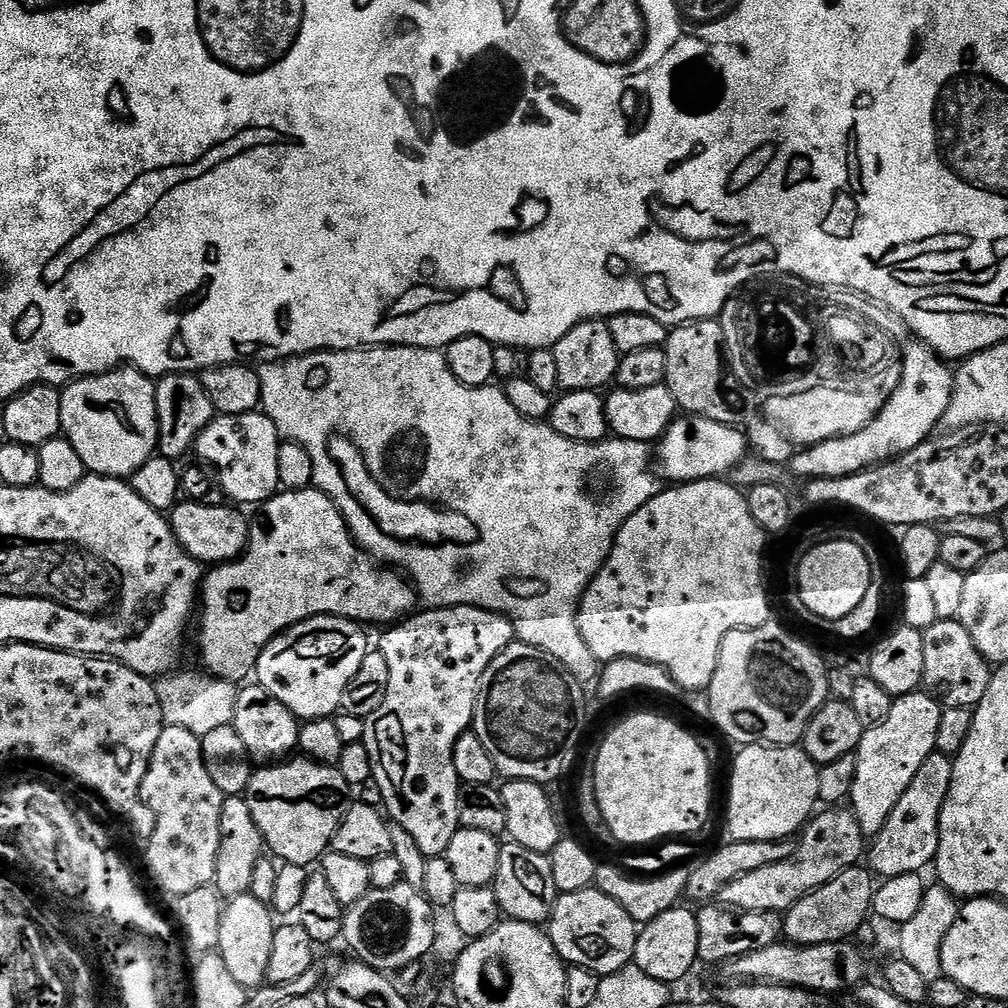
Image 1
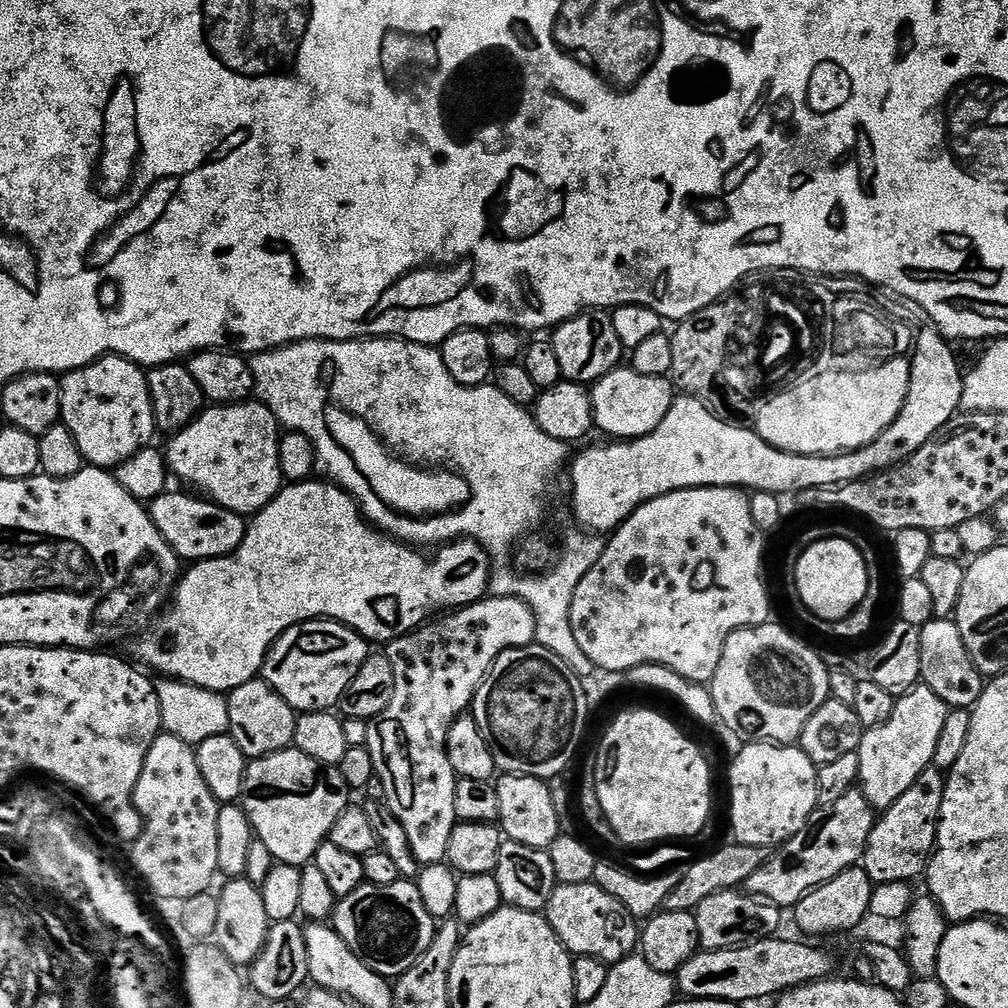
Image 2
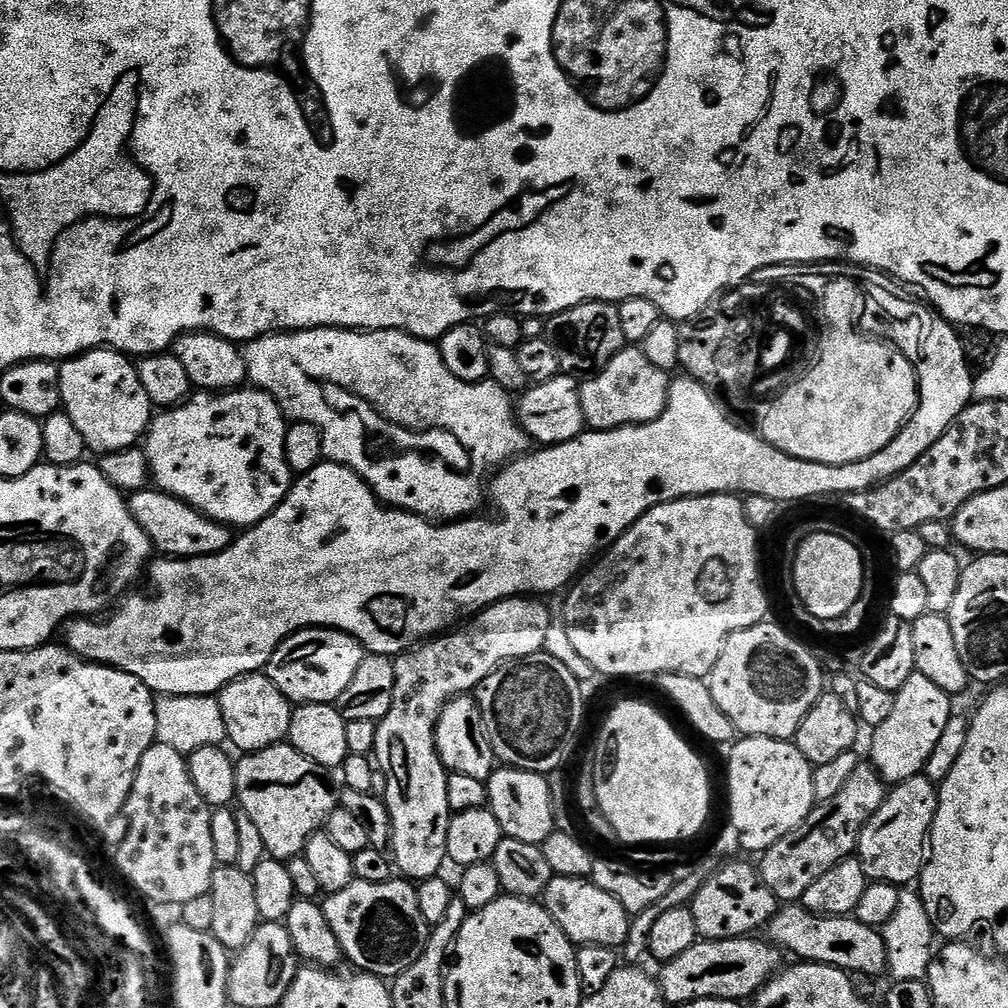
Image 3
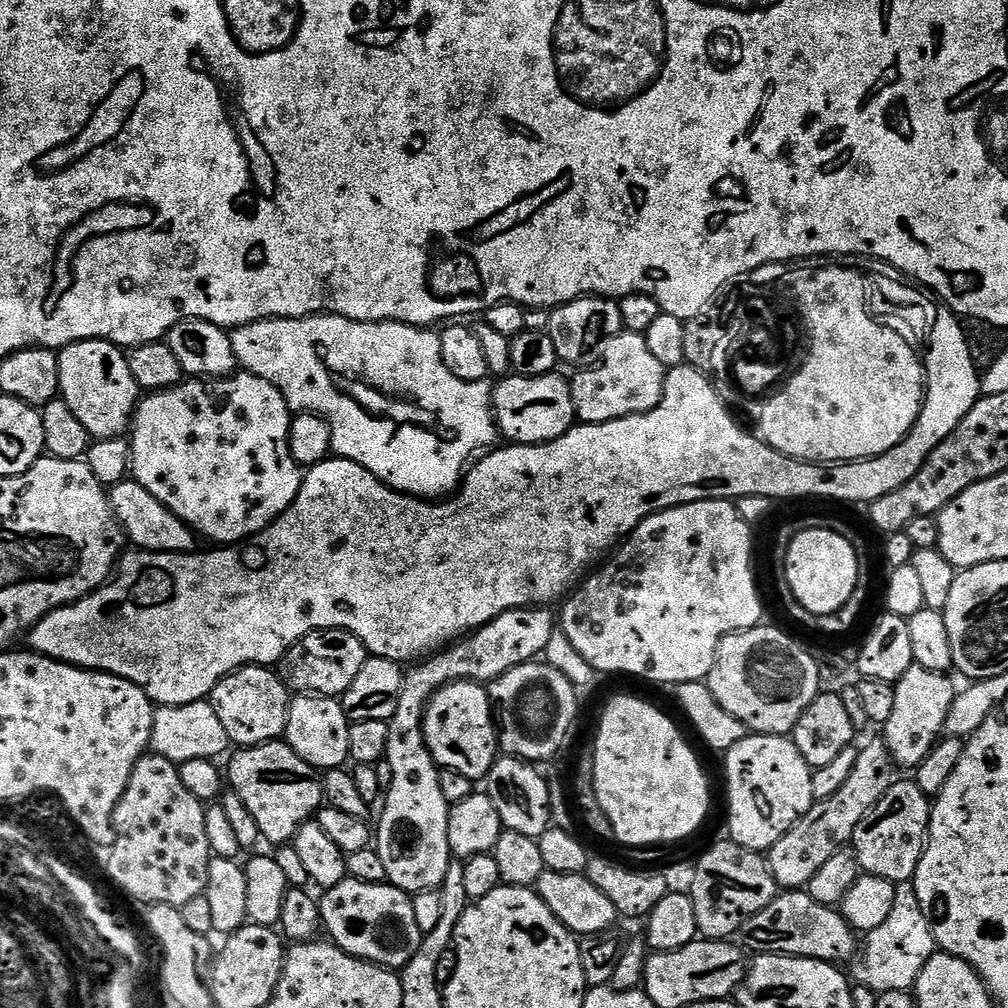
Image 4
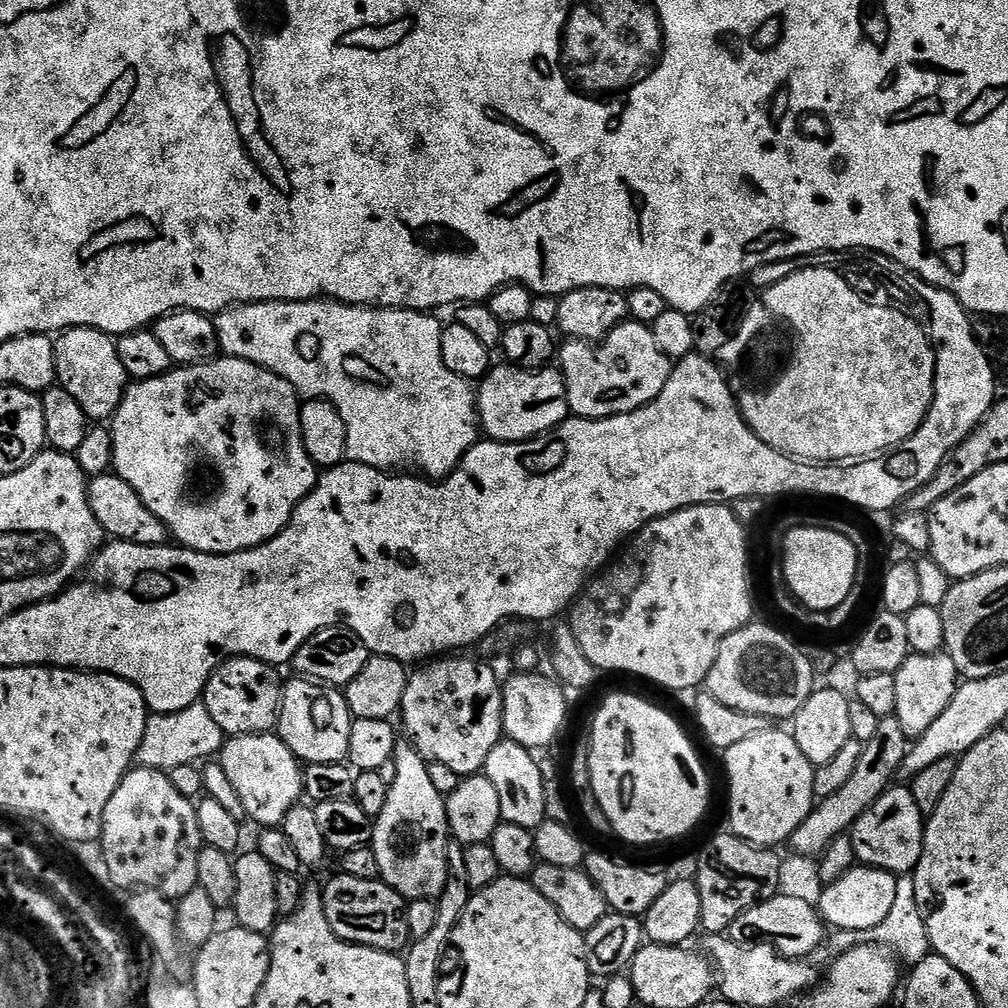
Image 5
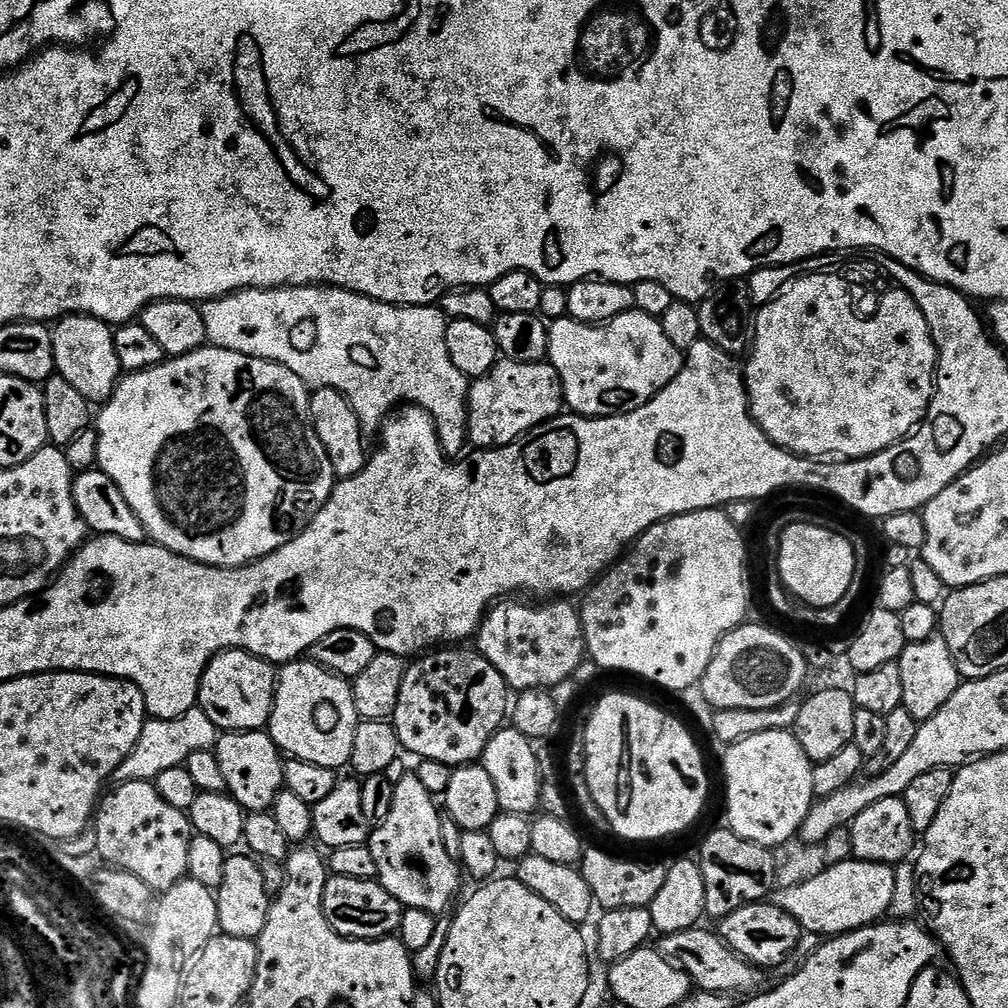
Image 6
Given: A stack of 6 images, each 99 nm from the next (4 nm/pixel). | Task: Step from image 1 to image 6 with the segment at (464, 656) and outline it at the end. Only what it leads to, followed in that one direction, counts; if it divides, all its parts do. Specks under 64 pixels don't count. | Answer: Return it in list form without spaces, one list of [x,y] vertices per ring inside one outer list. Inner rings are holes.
[[[416,775],[397,779],[395,786],[394,806],[390,806],[386,822],[378,825],[367,843],[374,854],[377,877],[381,886],[405,908],[444,914],[448,907],[453,907],[452,899],[460,892],[462,868],[457,857],[448,852],[441,809]]]

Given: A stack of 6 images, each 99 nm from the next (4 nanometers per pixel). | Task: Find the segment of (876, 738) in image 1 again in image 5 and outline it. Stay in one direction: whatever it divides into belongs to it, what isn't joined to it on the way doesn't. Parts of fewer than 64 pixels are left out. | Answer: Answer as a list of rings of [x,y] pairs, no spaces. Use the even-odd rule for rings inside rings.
[[[944,650],[921,656],[910,654],[894,675],[896,678],[894,690],[898,693],[895,715],[898,718],[898,726],[902,726],[902,730],[909,738],[926,734],[926,730],[934,726],[934,722],[942,715],[942,710],[950,706],[962,680],[959,670]]]

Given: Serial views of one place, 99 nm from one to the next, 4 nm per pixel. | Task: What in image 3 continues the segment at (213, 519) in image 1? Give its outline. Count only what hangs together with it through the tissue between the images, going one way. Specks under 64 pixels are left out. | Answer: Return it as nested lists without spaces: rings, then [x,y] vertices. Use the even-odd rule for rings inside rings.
[[[145,490],[131,493],[128,509],[134,514],[138,526],[146,530],[153,549],[165,557],[213,556],[232,547],[234,532],[229,525],[219,524],[217,520],[203,516],[196,508],[191,508],[162,491]]]

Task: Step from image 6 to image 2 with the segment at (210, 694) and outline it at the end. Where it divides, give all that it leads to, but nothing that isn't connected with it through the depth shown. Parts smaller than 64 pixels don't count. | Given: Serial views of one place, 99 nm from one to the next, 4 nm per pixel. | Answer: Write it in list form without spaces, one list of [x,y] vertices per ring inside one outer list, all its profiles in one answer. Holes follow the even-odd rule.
[[[257,678],[238,686],[227,693],[230,722],[227,735],[238,742],[242,754],[249,761],[260,760],[283,748],[293,747],[294,726],[298,715],[295,708],[289,706],[262,678]]]

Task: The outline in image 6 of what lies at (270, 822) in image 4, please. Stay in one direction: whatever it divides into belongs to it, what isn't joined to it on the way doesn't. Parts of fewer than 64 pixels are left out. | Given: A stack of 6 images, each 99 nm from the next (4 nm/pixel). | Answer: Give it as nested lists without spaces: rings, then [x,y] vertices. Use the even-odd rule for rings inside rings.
[[[267,731],[223,733],[214,751],[218,766],[222,766],[222,778],[226,778],[228,795],[243,806],[245,813],[269,811],[284,788],[285,757]]]

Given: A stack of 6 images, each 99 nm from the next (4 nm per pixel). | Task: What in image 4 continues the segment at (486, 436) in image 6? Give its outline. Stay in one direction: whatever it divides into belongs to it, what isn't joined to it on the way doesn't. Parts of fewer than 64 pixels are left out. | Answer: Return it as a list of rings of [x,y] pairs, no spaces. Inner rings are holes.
[[[509,374],[492,389],[492,411],[496,414],[496,426],[505,441],[514,444],[545,444],[562,438],[577,423],[576,407],[572,397],[572,386],[560,374],[550,376],[517,376]]]

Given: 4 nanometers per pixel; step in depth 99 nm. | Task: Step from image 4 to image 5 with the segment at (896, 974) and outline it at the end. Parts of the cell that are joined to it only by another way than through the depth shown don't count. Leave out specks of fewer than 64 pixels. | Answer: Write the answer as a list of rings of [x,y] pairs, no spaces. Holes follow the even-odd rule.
[[[902,874],[897,877],[893,909],[890,910],[889,914],[886,914],[883,922],[879,923],[878,926],[871,927],[870,930],[842,931],[835,929],[831,931],[824,941],[814,951],[810,952],[808,957],[806,957],[806,962],[812,968],[822,970],[840,958],[842,954],[846,954],[860,945],[868,944],[880,944],[891,949],[908,966],[918,963],[918,961],[921,961],[922,958],[931,953],[931,944],[929,936],[926,934],[925,920],[921,916],[921,911],[918,910],[913,875]]]

